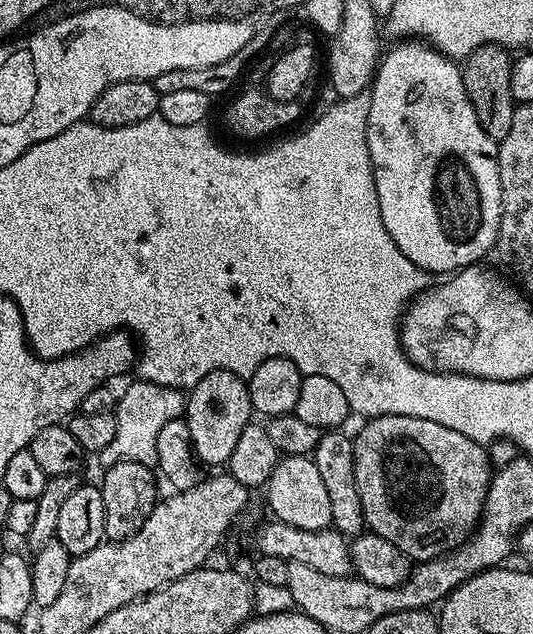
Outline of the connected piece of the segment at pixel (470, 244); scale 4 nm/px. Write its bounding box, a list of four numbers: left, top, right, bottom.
[368,42,502,274]

